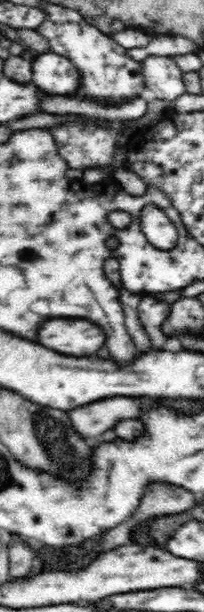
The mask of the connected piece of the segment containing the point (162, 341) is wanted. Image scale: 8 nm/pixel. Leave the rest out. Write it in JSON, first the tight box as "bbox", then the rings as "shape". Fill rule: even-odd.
{"bbox":[139,294,171,351],"shape":[[[151,294],[142,295],[141,303],[139,303],[139,319],[147,331],[147,335],[151,337],[153,349],[157,351],[171,351],[167,349],[167,339],[161,335],[159,325],[163,323],[163,319],[169,315],[169,305],[163,301],[157,301],[158,298]]]}

